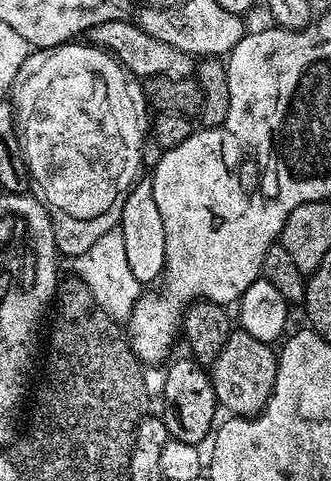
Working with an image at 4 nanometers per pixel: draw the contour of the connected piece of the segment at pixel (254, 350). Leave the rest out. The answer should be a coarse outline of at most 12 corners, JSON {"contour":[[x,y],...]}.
{"contour":[[240,329],[211,364],[215,397],[252,417],[275,389],[278,352]]}

